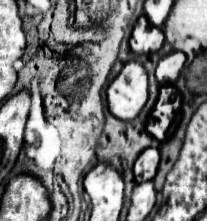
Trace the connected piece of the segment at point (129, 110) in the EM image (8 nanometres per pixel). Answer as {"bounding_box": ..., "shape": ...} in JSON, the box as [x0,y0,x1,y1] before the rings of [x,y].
{"bounding_box":[108,60,148,120],"shape":[[[130,60],[122,66],[120,74],[110,82],[108,110],[120,120],[134,120],[148,100],[148,72],[146,68]]]}

